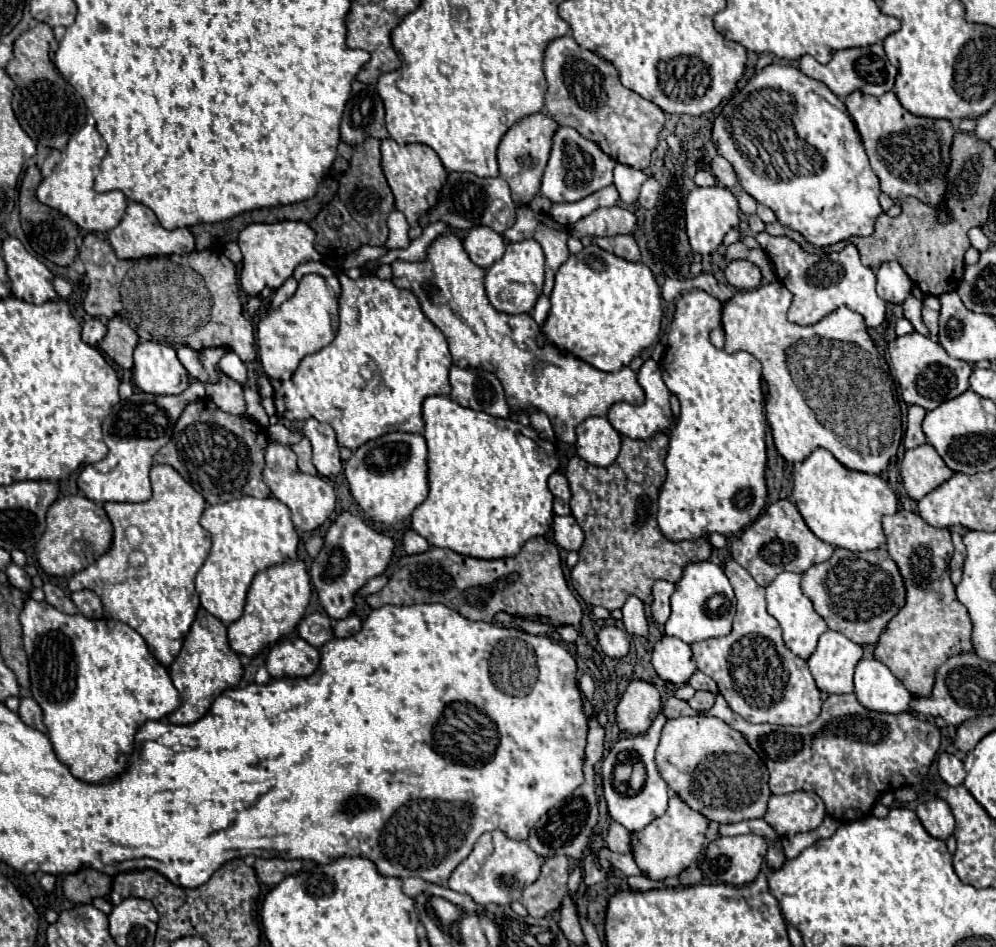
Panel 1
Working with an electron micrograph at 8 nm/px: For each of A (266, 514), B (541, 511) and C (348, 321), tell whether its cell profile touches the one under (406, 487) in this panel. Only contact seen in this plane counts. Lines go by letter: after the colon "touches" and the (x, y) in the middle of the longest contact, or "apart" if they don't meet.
A: apart
B: touches (427, 475)
C: touches (386, 433)

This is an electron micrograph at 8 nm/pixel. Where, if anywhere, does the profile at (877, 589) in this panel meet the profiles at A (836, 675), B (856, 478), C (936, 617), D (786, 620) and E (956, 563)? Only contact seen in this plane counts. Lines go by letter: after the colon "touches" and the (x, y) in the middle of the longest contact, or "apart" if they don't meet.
A: touches (845, 636)
B: touches (859, 551)
C: touches (905, 592)
D: touches (812, 603)
E: apart

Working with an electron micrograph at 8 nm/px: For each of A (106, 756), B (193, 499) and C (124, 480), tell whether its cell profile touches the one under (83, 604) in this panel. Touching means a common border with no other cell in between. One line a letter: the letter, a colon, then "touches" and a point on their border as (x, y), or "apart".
A: touches (90, 617)
B: touches (96, 594)
C: apart

